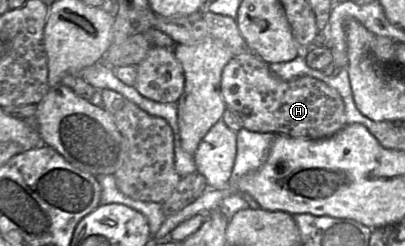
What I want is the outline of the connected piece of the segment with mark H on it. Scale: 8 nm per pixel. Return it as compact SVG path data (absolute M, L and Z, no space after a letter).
M256 54L234 56L225 65L221 76L221 93L226 109L231 110L243 128L251 132L323 139L346 125L344 102L337 90L310 76L283 81Z

